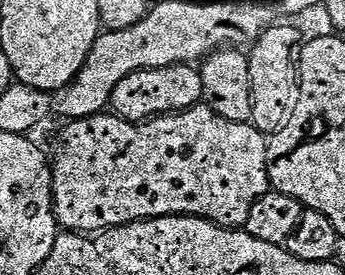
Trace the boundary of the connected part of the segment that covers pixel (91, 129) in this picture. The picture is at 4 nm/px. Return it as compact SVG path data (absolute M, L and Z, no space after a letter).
M204 103L193 105L179 113L168 113L165 117L153 117L150 121L135 123L126 121L109 112L97 113L95 117L71 121L65 126L66 142L58 149L58 154L52 157L52 172L54 174L54 218L67 233L85 233L97 235L108 229L121 225L130 225L133 221L151 221L153 217L204 217L206 220L223 225L226 229L236 229L245 226L252 207L256 201L271 192L270 184L270 142L267 134L262 133L250 121L233 121L224 119L224 115L216 115L212 107Z

